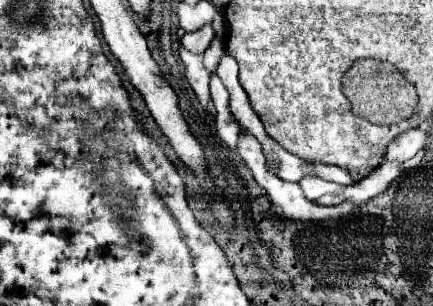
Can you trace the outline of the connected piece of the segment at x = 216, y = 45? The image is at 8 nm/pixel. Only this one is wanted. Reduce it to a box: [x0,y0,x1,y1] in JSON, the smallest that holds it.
[203,36,225,74]

